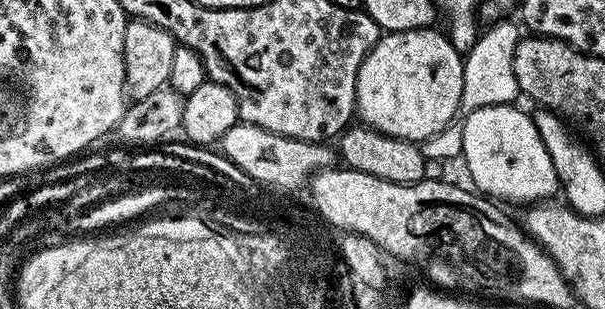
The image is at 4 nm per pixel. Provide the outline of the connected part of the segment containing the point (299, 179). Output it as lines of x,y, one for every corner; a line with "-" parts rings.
238,122
237,126
230,129
226,135
219,141
219,147
225,150
225,155
242,171
245,177
254,179
255,181
265,181
269,189
282,187
285,191
293,191
296,187
303,188
310,182
318,171
327,170
334,166
333,155
335,159
335,151
333,151
328,142
308,143
302,139
288,139
282,135
276,135
270,131
263,130
262,127
256,127
250,123

